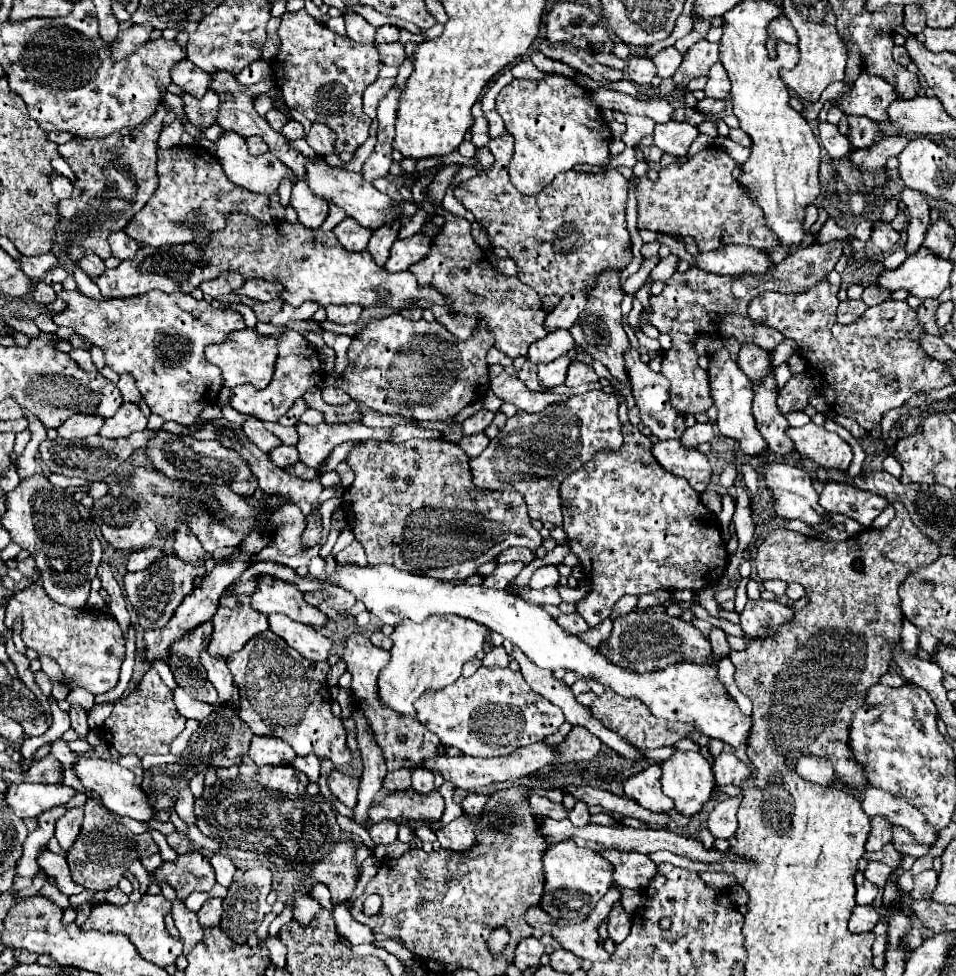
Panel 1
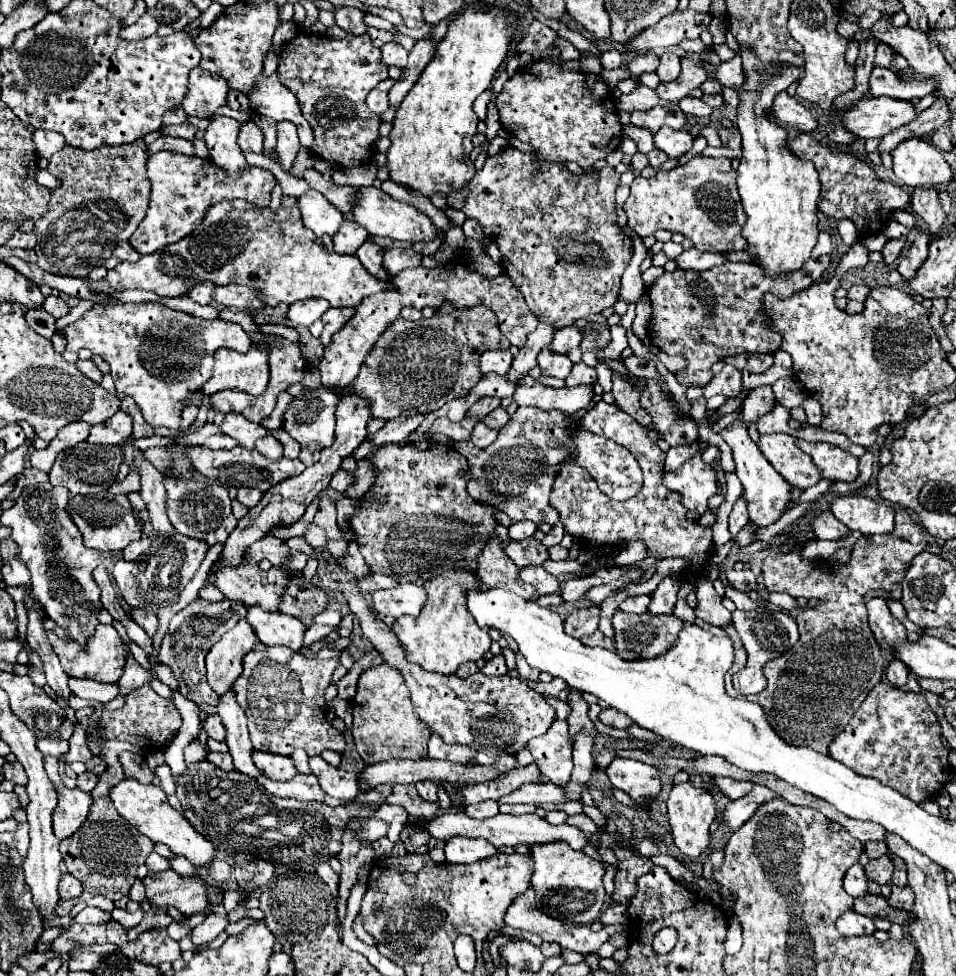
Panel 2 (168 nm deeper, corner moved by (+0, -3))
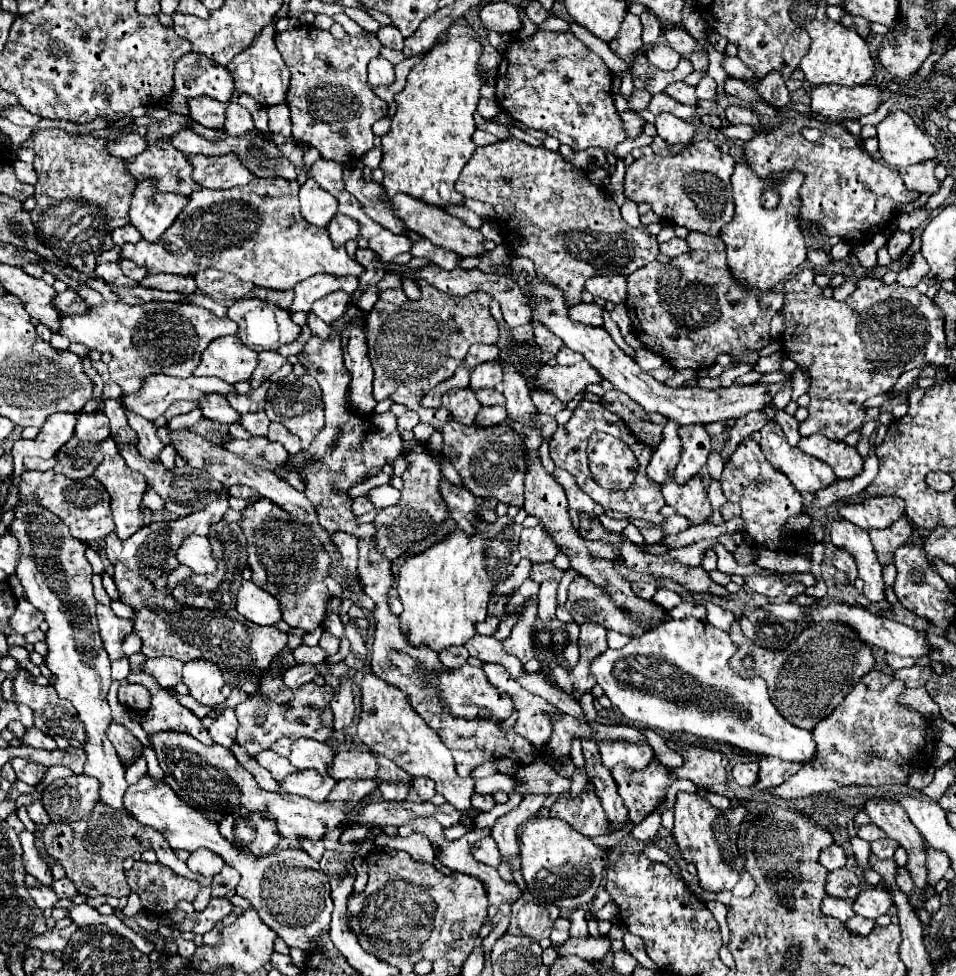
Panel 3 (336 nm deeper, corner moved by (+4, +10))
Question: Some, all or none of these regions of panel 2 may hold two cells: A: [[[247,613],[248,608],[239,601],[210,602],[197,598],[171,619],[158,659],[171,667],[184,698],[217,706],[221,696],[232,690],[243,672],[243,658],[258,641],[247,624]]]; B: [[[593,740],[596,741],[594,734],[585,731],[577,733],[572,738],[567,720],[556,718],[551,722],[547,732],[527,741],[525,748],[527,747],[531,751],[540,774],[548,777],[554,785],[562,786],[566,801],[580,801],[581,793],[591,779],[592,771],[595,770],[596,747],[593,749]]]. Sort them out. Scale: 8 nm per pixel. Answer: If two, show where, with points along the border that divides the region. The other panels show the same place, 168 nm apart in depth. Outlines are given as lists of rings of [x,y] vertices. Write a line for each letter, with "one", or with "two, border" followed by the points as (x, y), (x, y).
A: two, border (245, 618), (241, 617), (227, 630), (204, 657), (206, 682), (220, 697)
B: two, border (573, 738), (570, 741), (573, 765), (570, 779), (567, 784), (562, 786)

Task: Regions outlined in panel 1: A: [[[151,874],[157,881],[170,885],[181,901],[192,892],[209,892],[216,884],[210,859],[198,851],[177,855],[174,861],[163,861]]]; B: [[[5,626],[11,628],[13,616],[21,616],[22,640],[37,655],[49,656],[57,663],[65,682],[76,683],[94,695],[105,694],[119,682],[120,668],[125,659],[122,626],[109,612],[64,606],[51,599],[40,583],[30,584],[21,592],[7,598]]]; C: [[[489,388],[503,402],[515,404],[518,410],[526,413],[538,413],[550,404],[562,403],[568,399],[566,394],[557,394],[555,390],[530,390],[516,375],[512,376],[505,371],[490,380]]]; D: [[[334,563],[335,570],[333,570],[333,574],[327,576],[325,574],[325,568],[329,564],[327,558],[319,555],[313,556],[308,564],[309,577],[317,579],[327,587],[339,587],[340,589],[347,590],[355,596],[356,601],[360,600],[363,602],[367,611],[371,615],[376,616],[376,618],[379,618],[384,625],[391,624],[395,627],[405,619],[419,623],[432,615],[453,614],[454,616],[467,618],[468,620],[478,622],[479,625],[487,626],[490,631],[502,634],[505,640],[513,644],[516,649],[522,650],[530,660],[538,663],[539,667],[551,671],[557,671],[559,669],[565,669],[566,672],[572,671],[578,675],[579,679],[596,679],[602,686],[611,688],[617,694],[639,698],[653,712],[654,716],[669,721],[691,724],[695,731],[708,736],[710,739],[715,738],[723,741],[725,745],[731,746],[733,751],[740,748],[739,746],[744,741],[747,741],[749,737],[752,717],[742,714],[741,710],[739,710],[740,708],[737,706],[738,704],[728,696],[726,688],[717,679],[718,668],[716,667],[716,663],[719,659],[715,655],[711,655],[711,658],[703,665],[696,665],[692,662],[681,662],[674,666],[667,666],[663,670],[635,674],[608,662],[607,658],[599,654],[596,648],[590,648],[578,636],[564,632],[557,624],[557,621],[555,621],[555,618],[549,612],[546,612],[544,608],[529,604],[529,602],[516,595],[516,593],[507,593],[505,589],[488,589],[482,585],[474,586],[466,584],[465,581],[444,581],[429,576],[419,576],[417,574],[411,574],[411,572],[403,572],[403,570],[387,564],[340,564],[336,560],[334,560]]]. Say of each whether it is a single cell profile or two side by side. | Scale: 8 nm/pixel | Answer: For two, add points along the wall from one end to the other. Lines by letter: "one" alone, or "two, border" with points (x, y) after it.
A: one
B: one
C: one
D: one

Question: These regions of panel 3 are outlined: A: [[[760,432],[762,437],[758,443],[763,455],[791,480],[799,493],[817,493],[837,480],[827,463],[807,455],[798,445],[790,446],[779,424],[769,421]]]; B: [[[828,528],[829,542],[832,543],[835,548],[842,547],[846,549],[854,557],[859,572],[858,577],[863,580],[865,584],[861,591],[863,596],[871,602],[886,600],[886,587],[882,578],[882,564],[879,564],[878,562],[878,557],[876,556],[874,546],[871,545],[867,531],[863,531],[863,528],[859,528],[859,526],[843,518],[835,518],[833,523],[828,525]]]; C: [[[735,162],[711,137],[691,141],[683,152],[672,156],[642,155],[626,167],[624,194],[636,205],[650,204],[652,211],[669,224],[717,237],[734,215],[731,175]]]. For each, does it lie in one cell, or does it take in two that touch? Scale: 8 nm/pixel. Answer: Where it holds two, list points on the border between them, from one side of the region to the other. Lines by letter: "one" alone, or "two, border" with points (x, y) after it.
A: one
B: one
C: one

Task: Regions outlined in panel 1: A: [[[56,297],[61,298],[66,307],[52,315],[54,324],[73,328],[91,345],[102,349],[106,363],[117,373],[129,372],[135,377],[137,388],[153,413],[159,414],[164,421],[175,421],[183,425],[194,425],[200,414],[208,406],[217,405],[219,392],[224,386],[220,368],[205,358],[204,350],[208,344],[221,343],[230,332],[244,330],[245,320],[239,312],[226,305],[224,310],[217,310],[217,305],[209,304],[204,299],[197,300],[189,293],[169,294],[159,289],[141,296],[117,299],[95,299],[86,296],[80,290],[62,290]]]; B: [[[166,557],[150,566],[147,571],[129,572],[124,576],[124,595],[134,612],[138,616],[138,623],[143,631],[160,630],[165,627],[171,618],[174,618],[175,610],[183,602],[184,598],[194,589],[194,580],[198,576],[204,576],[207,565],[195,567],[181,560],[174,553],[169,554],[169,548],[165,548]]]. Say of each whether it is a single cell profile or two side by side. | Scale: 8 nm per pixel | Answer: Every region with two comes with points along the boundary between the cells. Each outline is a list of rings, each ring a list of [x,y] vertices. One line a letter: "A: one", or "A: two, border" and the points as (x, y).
A: one
B: one

